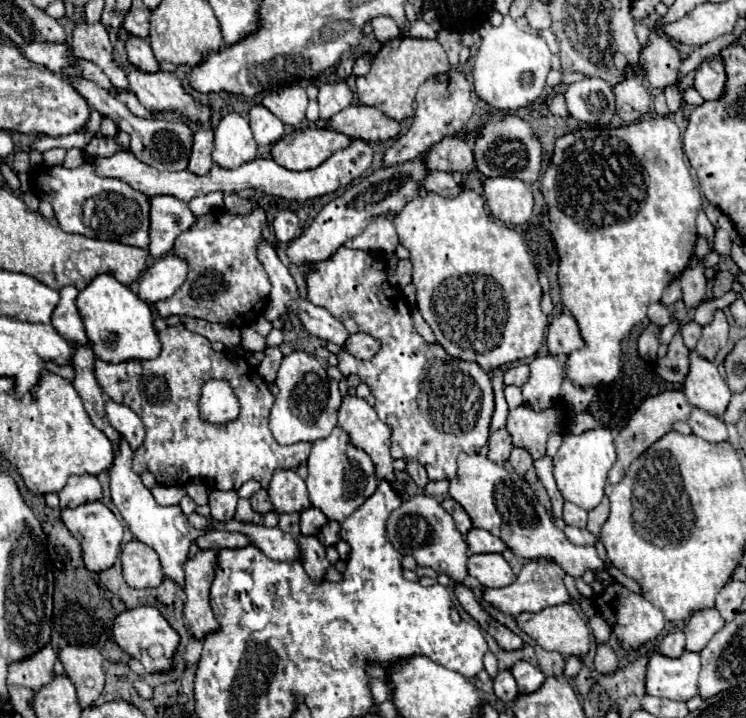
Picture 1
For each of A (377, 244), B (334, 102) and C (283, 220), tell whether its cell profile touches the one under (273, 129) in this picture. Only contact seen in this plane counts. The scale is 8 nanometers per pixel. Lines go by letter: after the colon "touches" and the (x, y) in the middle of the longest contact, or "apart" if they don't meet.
A: apart
B: apart
C: apart

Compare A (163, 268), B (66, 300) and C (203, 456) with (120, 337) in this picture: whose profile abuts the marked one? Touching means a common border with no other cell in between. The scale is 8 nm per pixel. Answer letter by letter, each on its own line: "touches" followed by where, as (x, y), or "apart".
A: touches (143, 300)
B: touches (80, 317)
C: touches (134, 358)

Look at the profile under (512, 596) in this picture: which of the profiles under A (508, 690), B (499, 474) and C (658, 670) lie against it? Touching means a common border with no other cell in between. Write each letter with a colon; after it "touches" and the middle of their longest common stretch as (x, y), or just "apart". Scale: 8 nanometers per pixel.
A: apart
B: touches (551, 560)
C: apart

